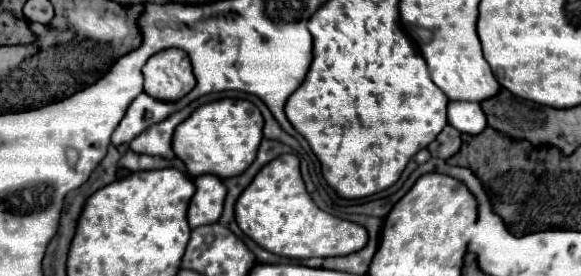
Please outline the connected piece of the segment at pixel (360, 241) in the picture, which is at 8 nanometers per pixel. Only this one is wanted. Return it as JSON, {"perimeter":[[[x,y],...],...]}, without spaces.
{"perimeter":[[[283,154],[263,166],[235,206],[239,228],[261,248],[287,258],[329,258],[359,252],[367,244],[367,230],[355,222],[341,220],[317,208],[305,190],[299,172],[299,160],[293,154]]]}

